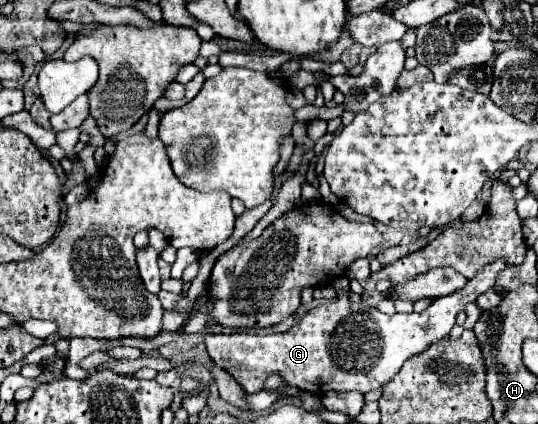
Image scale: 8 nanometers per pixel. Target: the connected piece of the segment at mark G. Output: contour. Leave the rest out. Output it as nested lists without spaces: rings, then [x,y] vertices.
[[[503,261],[491,263],[473,277],[465,289],[449,297],[433,299],[423,313],[397,313],[389,317],[367,303],[353,303],[349,297],[337,297],[331,303],[311,309],[285,333],[205,335],[205,345],[215,365],[225,369],[247,393],[263,391],[265,379],[273,373],[287,385],[317,397],[323,397],[327,391],[369,393],[381,389],[393,375],[397,375],[409,357],[423,353],[429,345],[447,337],[455,325],[457,313],[465,311],[467,303],[489,291],[501,269],[505,269]]]

